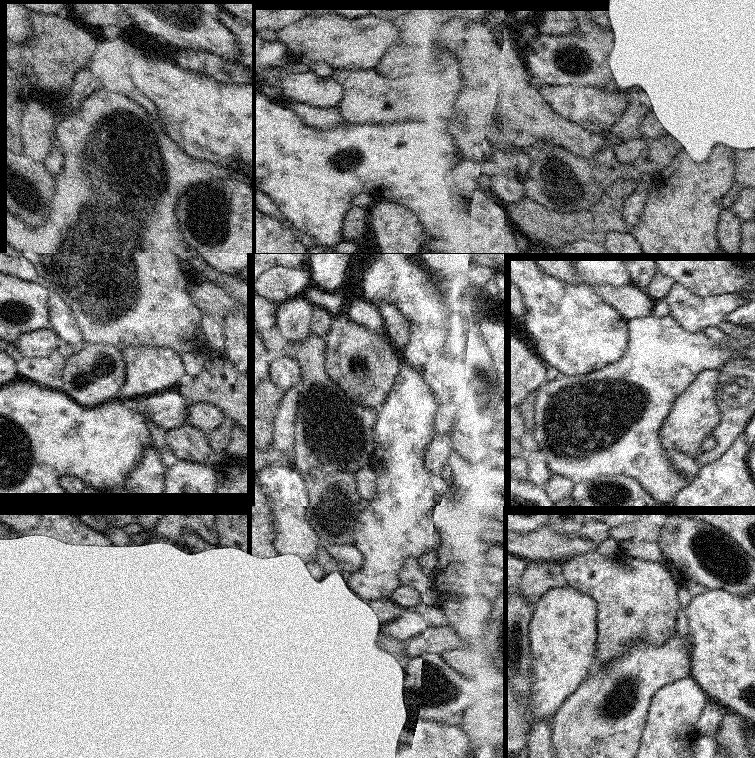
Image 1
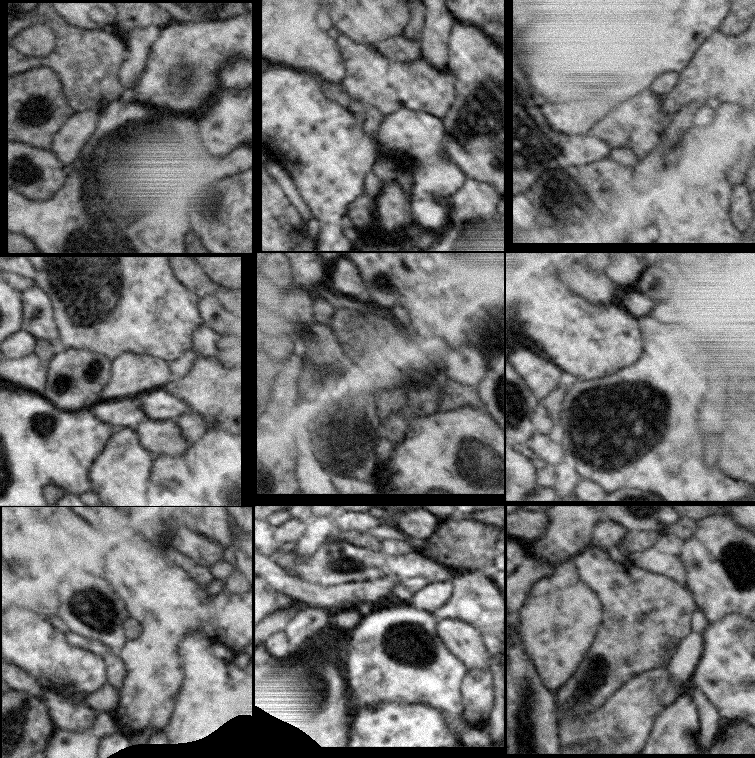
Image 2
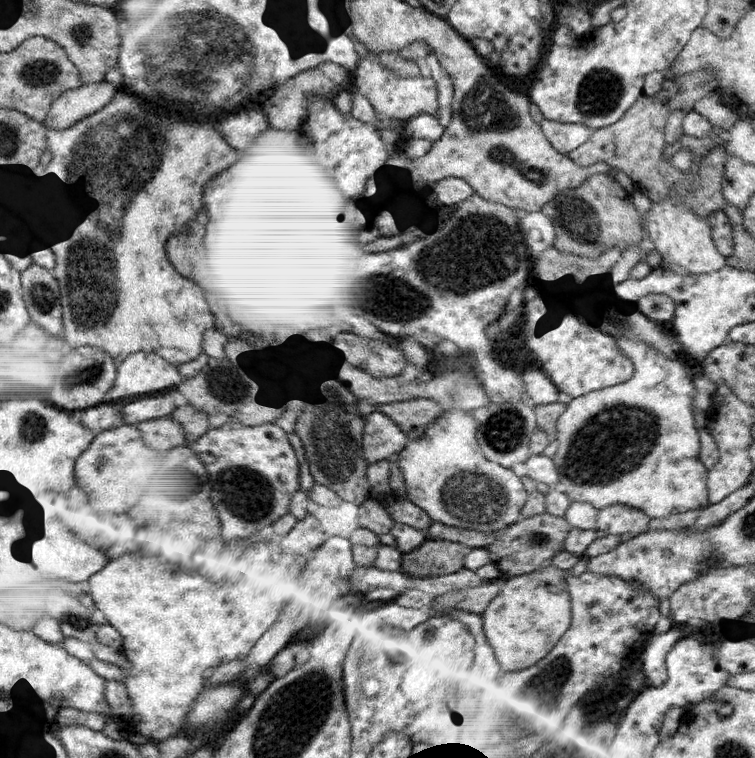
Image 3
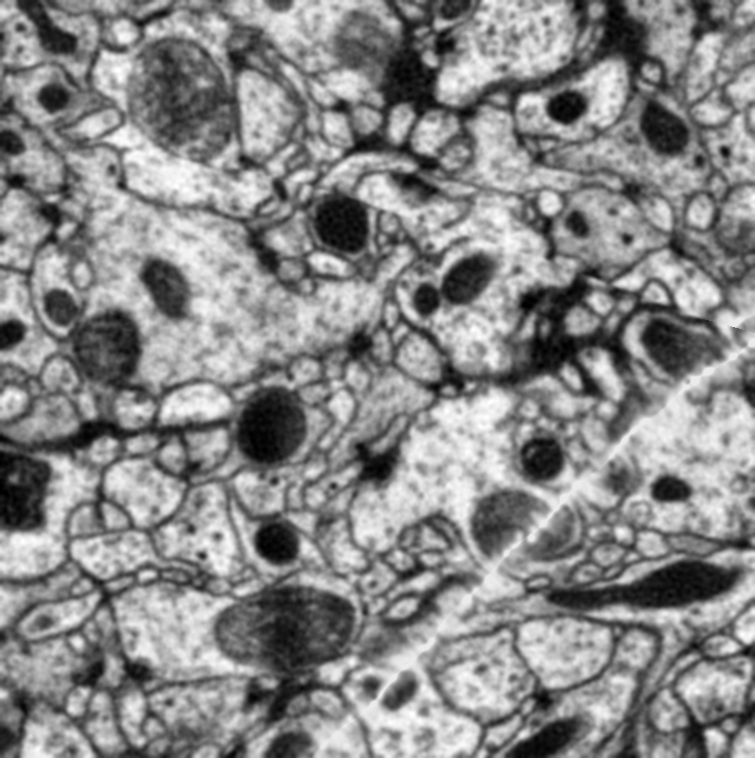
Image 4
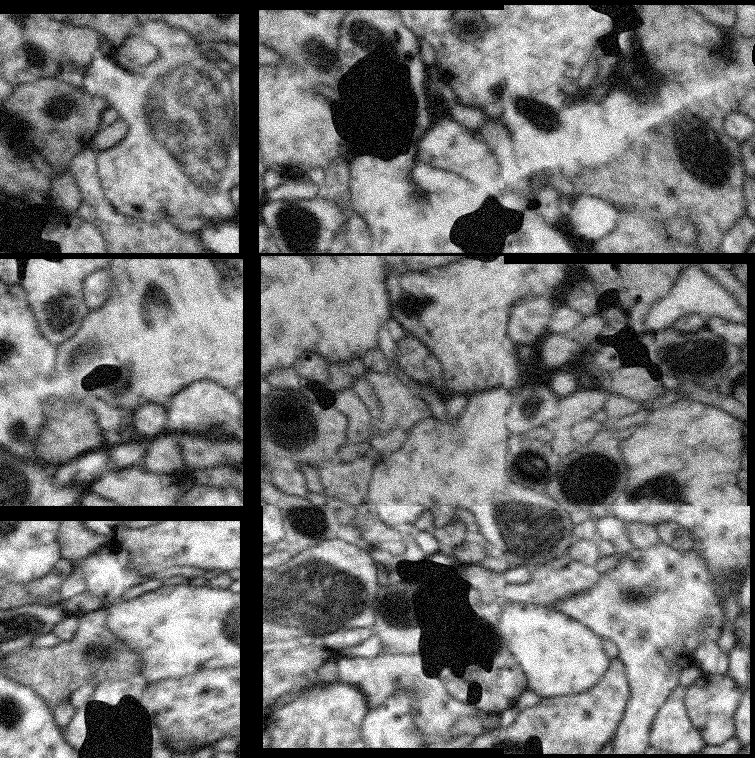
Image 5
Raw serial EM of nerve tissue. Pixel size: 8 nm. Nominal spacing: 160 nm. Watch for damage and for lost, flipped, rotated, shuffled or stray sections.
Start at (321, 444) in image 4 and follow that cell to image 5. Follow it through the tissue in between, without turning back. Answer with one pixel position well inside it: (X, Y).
(353, 406)

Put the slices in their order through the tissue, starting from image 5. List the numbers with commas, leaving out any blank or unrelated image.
5, 4, 3, 2, 1

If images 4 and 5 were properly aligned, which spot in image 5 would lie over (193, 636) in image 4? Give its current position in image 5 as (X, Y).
(188, 630)

